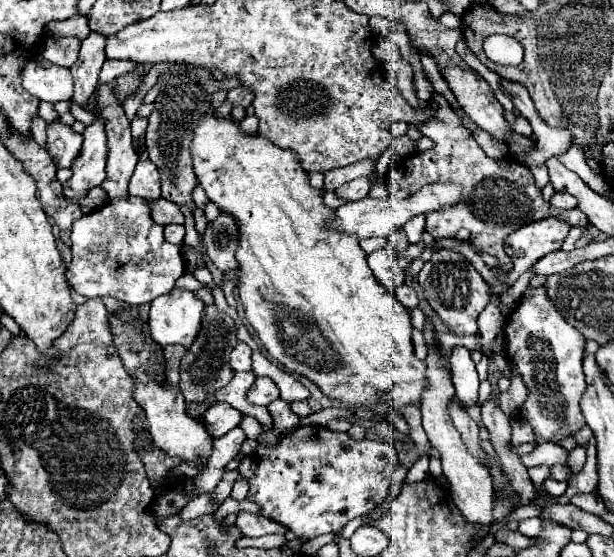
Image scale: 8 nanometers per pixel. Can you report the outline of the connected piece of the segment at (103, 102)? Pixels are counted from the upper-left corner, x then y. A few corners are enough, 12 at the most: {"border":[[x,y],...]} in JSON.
{"border":[[98,86],[98,116],[108,136],[102,188],[128,198],[134,166],[130,120],[114,94]]}

